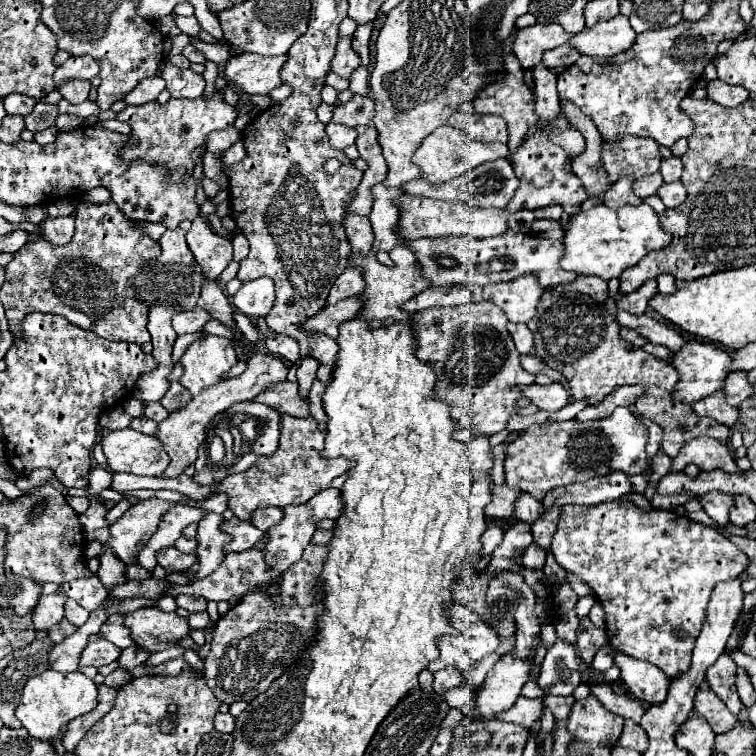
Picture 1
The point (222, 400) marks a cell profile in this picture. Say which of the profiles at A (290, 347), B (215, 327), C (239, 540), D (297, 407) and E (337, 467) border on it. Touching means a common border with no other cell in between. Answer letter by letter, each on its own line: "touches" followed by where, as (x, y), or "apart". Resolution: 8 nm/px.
A: touches (280, 357)
B: apart
C: apart
D: touches (266, 386)
E: touches (169, 478)

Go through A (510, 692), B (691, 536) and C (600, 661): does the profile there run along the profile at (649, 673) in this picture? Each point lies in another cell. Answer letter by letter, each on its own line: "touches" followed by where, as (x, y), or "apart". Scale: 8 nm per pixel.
A: apart
B: touches (643, 660)
C: touches (612, 657)

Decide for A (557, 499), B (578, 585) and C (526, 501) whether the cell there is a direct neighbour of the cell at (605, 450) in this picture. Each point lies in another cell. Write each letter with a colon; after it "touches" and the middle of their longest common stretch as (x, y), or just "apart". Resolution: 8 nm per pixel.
A: touches (585, 480)
B: apart
C: touches (530, 495)

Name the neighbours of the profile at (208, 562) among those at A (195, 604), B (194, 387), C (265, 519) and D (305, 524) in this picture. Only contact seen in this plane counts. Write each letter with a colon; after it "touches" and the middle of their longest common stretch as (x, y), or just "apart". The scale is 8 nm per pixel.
A: apart
B: apart
C: apart
D: touches (212, 572)

